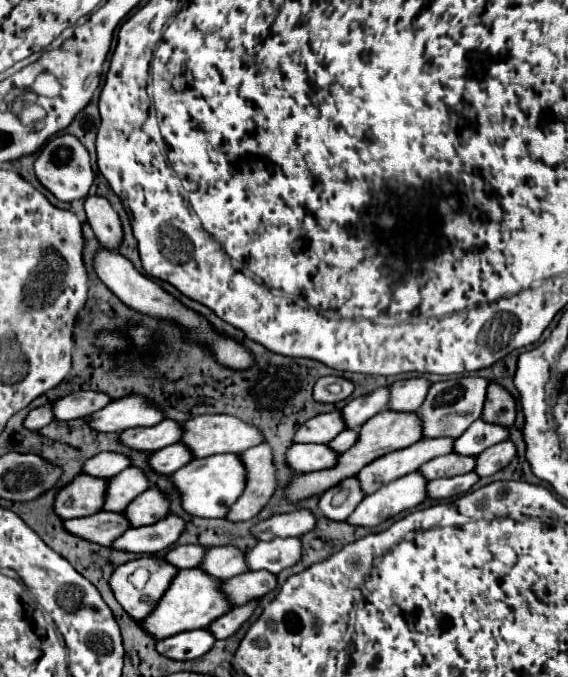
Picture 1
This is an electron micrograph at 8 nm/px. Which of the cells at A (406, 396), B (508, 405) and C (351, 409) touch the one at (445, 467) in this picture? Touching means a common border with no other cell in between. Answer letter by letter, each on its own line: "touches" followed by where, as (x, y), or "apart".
A: apart
B: apart
C: apart

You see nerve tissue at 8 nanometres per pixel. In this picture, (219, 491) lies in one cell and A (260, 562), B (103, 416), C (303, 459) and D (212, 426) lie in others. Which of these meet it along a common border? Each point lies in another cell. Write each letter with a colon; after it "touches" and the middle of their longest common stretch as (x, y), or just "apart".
A: apart
B: apart
C: apart
D: touches (215, 454)

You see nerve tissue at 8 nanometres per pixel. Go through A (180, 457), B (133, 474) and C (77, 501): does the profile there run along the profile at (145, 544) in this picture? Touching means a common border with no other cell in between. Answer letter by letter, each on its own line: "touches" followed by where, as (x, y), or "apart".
A: apart
B: apart
C: apart

